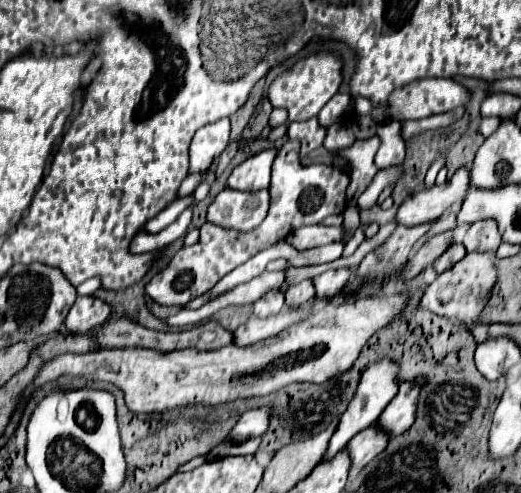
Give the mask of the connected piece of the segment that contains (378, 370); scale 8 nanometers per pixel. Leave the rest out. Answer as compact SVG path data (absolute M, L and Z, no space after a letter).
M378 359L374 363L370 363L364 371L362 371L362 379L356 387L356 393L352 397L352 401L348 403L348 409L344 411L344 415L340 417L340 423L338 423L338 429L334 431L332 439L330 439L330 445L328 445L328 451L324 455L324 459L330 459L334 457L342 447L346 447L346 443L362 429L366 429L370 423L374 423L382 411L386 409L386 405L396 397L398 393L398 363L394 363L394 359Z

